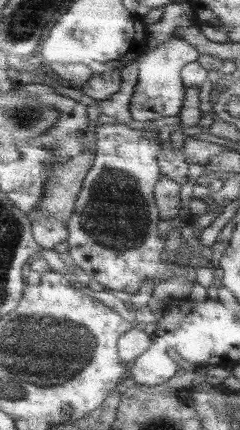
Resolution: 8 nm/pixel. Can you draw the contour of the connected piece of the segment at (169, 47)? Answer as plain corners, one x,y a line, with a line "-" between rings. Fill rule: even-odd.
176,29
170,39
160,43
156,49
146,51
140,57
140,81
136,85
136,95
132,99
132,115
136,125
154,123
160,117
178,117
184,111
184,99
186,99
186,85
182,79
182,69
186,65
196,63
200,57
200,51
192,47
184,35
180,35
180,29

